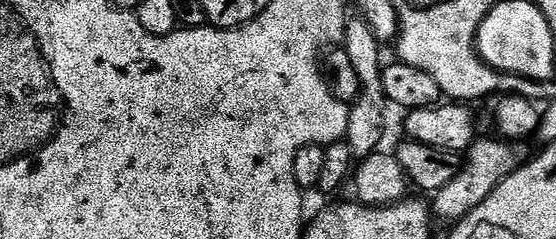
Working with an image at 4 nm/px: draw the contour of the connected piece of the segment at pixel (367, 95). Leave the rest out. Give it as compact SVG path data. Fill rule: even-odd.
M354 17L346 24L344 49L348 53L349 59L352 60L352 66L356 69L356 77L362 86L358 98L350 107L348 129L344 142L350 148L351 156L355 160L361 161L367 155L375 154L381 148L378 146L381 145L382 134L386 131L386 111L382 108L388 103L386 94L382 91L383 48L379 44L378 38L372 33L370 26L362 18Z

